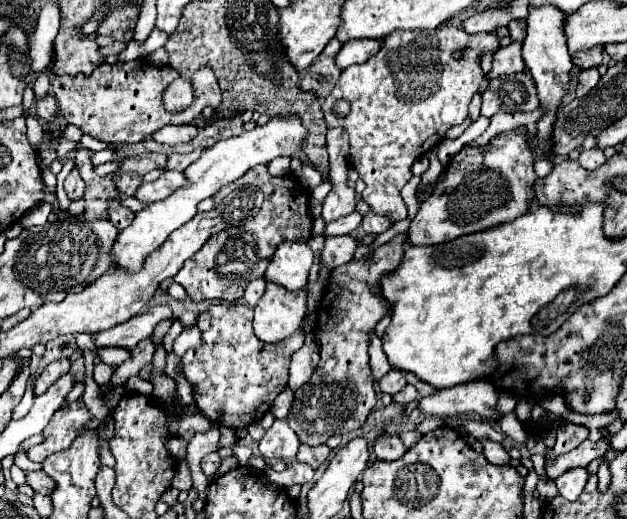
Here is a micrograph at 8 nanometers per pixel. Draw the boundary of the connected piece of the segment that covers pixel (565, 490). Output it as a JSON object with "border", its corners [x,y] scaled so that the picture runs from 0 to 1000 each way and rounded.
{"border":[[[922,900],[922,904],[909,904],[900,915],[893,915],[887,923],[887,938],[896,958],[903,958],[906,965],[919,965],[931,946],[935,927],[938,927],[938,908]]]}

